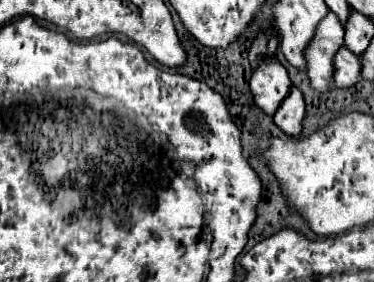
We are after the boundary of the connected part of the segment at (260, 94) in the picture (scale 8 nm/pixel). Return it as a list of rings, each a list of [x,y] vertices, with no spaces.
[[[273,58],[269,64],[261,64],[257,72],[251,76],[251,94],[255,106],[265,112],[267,116],[273,116],[281,102],[289,96],[291,80],[287,76],[287,70]]]

